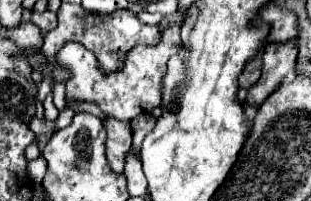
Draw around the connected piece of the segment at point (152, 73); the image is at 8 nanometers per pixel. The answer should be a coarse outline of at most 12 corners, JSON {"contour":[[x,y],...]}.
{"contour":[[180,23],[158,45],[132,47],[104,71],[82,43],[66,43],[66,101],[132,121],[162,105]]}

